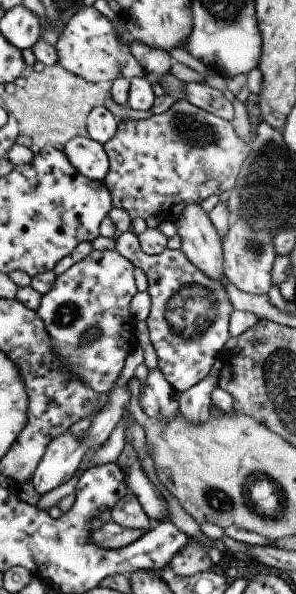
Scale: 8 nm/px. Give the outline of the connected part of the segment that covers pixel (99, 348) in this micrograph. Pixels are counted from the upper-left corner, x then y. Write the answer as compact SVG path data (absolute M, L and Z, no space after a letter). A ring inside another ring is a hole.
M115 249L92 250L84 259L73 264L68 270L57 275L53 288L41 297L41 306L36 310L39 318L45 324L45 330L51 338L53 352L61 364L77 376L85 386L93 388L95 392L108 393L115 386L115 383L122 373L125 360L135 349L135 324L136 319L129 312L131 300L137 294L137 287L134 278L132 262L129 262L122 254ZM95 328L99 330L99 336L89 342L85 334Z

